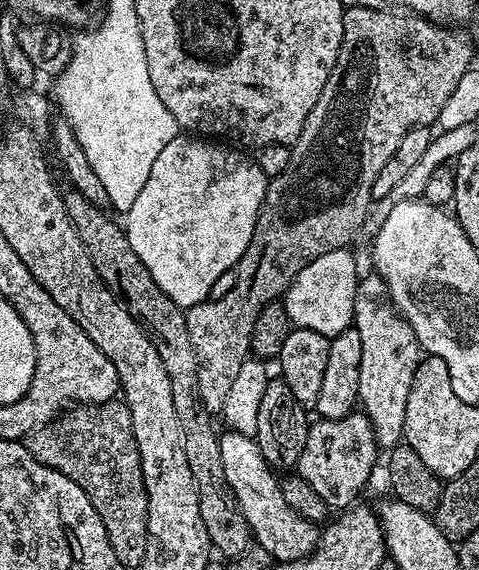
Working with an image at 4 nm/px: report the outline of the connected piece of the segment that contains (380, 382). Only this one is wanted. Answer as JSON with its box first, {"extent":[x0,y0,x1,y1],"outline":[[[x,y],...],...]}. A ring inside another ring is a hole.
{"extent":[353,274,421,448],"outline":[[[378,274],[360,277],[355,297],[353,329],[361,336],[361,376],[358,405],[373,424],[377,444],[392,448],[404,441],[405,404],[409,404],[409,388],[421,361],[419,342],[413,328],[392,306],[387,286]]]}

